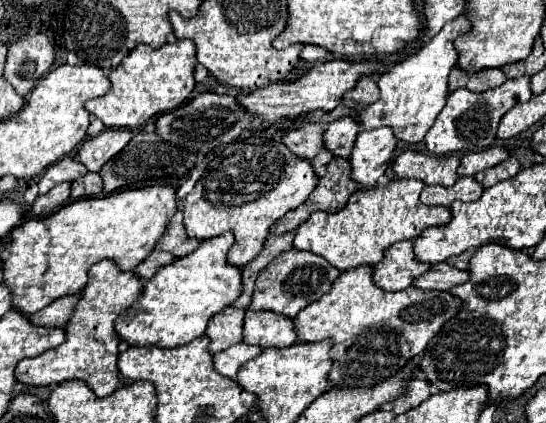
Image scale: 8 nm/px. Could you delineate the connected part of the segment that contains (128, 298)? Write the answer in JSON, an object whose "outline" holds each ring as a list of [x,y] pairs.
{"outline":[[[102,260],[92,266],[90,280],[82,290],[82,298],[66,324],[66,342],[46,350],[36,358],[20,360],[16,366],[16,378],[28,386],[50,386],[64,380],[84,380],[96,392],[96,396],[110,396],[120,384],[118,372],[118,346],[120,336],[114,328],[114,322],[124,314],[136,300],[142,296],[144,282],[132,270],[120,270],[116,262]]]}

